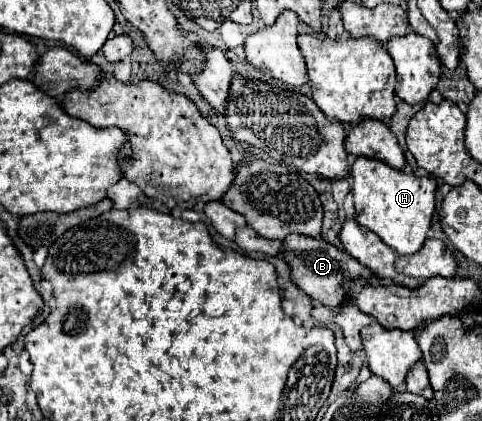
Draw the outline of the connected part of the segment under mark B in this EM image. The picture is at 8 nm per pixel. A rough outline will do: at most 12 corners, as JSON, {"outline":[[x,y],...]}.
{"outline":[[290,234],[278,256],[312,300],[338,308],[342,282],[368,268],[324,242]]}

